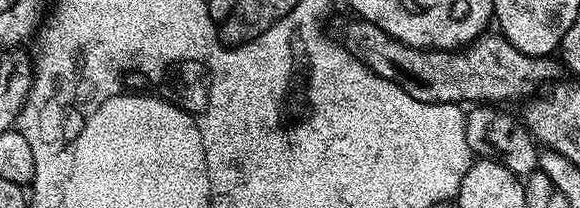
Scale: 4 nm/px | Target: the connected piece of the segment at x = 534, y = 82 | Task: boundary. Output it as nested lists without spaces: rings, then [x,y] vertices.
[[[360,17],[354,20],[354,23],[349,23],[345,27],[344,47],[356,59],[363,61],[367,69],[379,73],[379,77],[411,93],[415,101],[501,105],[504,104],[504,99],[528,100],[546,85],[562,78],[560,75],[563,67],[556,58],[523,53],[515,49],[515,45],[508,43],[505,36],[500,33],[486,33],[466,47],[458,47],[455,51],[430,51],[427,47],[407,45],[383,33],[379,25],[371,25]]]

